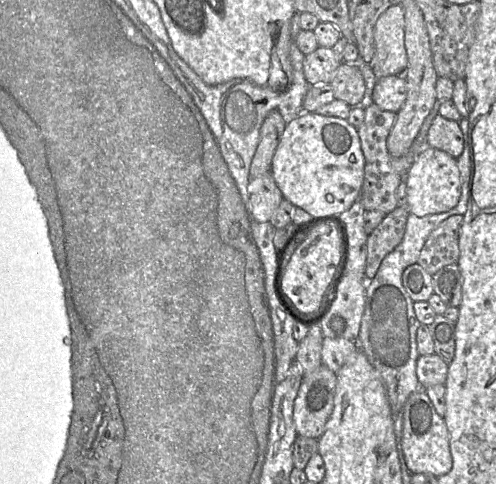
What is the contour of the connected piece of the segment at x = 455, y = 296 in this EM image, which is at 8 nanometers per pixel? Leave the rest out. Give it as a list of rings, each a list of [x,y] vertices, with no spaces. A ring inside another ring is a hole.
[[[458,264],[444,266],[432,275],[432,287],[447,307],[459,307],[462,301],[462,275]]]

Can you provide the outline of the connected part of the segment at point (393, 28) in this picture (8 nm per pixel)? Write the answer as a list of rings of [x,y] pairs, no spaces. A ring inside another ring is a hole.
[[[393,5],[379,16],[373,36],[375,52],[369,65],[376,78],[390,75],[404,77],[408,60],[404,43],[404,9],[401,5]]]

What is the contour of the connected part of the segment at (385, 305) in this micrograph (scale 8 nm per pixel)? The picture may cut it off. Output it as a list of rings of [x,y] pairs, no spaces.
[[[466,136],[463,152],[456,160],[461,181],[461,195],[458,204],[447,212],[430,214],[424,217],[409,214],[402,241],[384,257],[376,275],[366,282],[365,308],[361,318],[359,335],[355,341],[370,364],[378,372],[384,384],[393,418],[393,427],[394,420],[398,420],[400,426],[402,426],[402,409],[410,394],[420,389],[416,376],[416,362],[420,356],[417,350],[416,333],[421,323],[414,313],[414,301],[403,287],[402,273],[409,265],[417,263],[427,237],[441,222],[453,215],[464,216],[466,213],[469,185],[473,183],[473,164],[470,157],[469,136]]]

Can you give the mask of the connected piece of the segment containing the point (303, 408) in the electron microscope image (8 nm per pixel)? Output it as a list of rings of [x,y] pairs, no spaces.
[[[321,365],[303,376],[293,405],[297,435],[318,439],[334,407],[336,373]]]

